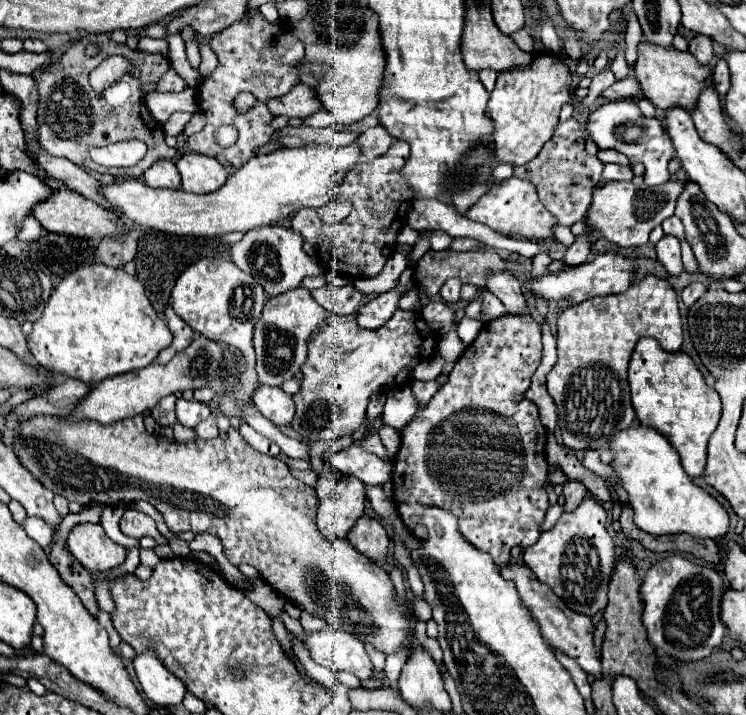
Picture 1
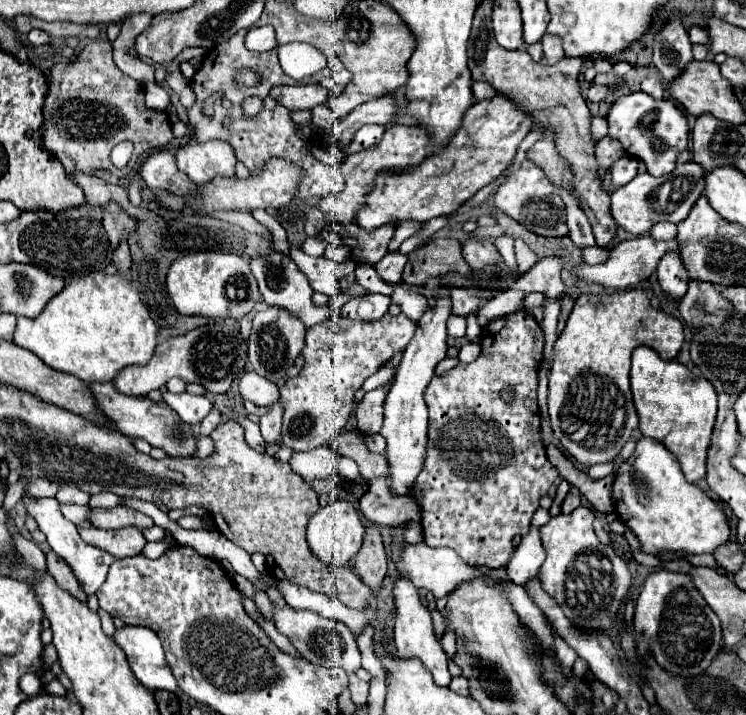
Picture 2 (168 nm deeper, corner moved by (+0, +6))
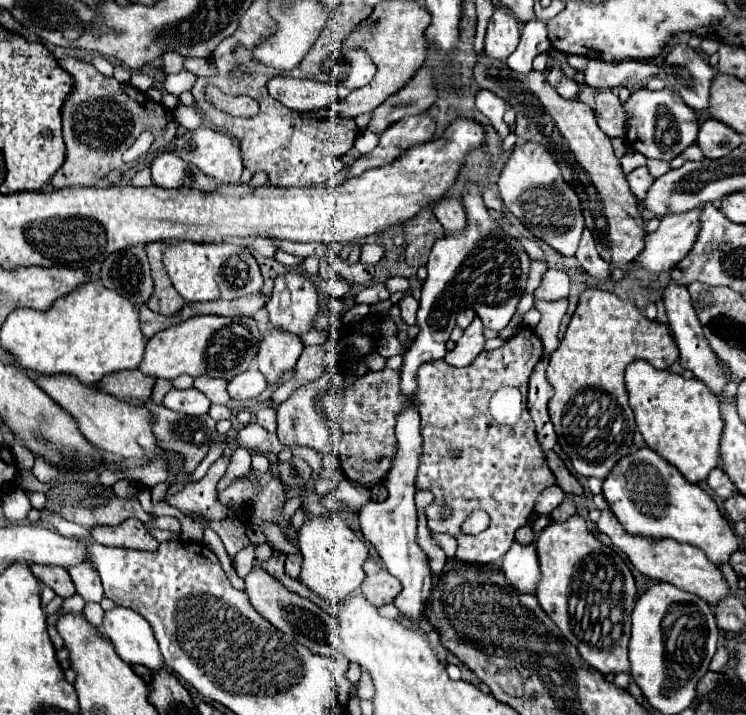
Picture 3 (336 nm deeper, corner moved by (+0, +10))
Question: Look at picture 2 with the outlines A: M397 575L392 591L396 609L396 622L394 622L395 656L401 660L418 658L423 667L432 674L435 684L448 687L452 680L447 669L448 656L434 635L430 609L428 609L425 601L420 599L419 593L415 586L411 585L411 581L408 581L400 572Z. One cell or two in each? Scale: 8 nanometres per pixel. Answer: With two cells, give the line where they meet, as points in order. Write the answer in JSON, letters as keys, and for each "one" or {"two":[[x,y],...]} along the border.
{"A":"one"}

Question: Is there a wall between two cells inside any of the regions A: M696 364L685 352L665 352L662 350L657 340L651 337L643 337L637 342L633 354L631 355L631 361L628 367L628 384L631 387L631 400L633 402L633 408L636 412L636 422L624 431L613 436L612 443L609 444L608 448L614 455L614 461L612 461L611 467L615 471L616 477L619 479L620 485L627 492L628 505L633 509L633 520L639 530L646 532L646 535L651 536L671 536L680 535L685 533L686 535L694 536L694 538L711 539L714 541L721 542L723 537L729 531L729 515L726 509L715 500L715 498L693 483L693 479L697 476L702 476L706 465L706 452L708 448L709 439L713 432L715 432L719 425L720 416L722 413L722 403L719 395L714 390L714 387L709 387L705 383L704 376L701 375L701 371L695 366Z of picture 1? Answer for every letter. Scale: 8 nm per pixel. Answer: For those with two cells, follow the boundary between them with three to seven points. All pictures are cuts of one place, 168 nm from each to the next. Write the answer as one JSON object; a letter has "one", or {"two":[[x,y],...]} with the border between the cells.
{"A":{"two":[[636,422],[652,427],[666,439],[679,457],[682,469],[692,479]]}}

